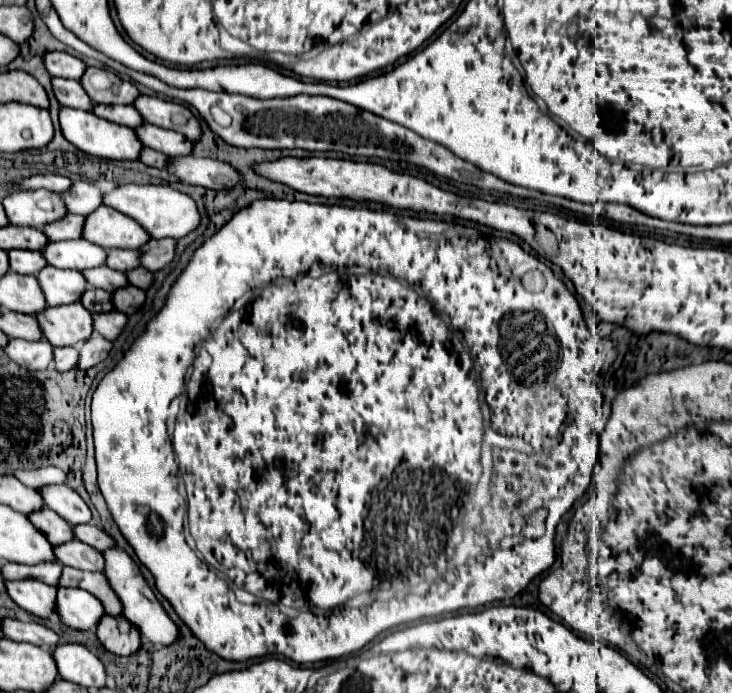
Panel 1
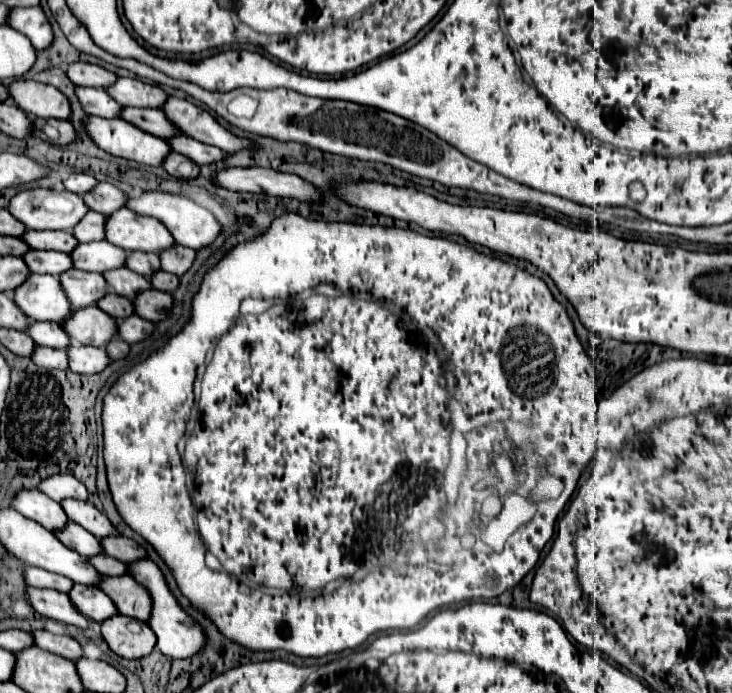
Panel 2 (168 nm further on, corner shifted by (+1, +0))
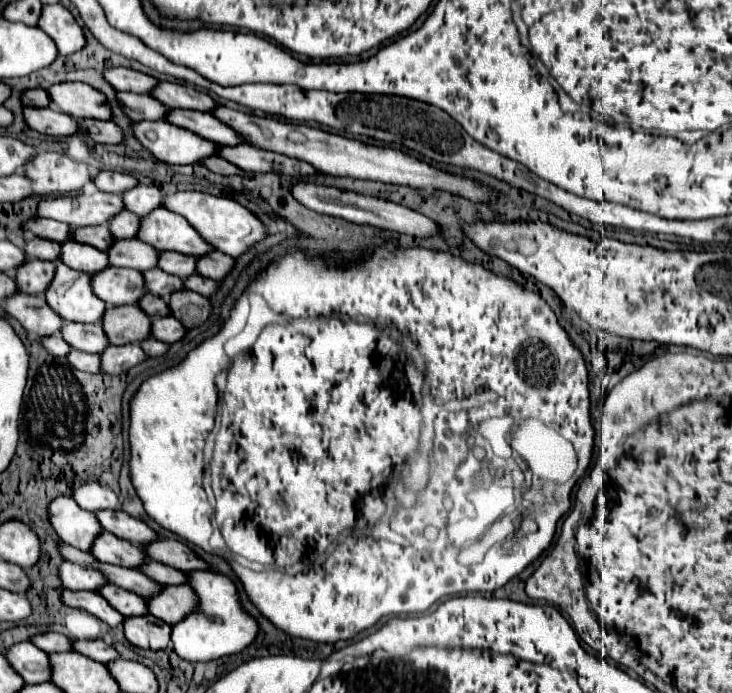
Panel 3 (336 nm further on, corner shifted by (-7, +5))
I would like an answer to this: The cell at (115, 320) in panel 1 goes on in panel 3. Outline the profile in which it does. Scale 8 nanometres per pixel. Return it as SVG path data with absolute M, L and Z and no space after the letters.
M153 317L151 319L151 335L163 343L179 341L185 335L185 327L175 317Z

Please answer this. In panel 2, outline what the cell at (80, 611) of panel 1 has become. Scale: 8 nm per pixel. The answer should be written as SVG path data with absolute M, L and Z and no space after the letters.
M75 584L73 590L69 592L73 604L79 608L79 612L83 612L87 618L95 620L95 622L103 622L111 616L115 616L119 610L113 604L113 600L99 588L93 586L83 586L83 584Z

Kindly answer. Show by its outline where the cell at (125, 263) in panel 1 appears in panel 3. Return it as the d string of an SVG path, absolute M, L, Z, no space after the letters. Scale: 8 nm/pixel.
M161 251L159 259L157 259L157 267L183 279L183 277L189 277L191 273L195 273L195 257L183 255L177 251Z

